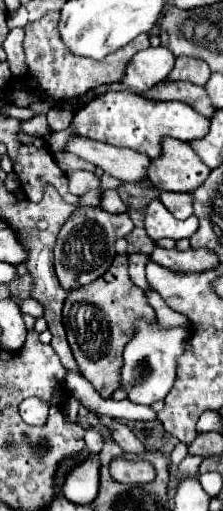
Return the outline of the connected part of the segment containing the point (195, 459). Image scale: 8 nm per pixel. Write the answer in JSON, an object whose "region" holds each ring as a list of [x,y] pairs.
{"region":[[[187,456],[187,458],[179,464],[179,472],[181,472],[183,476],[197,476],[197,468],[199,468],[201,460],[203,460],[203,458],[199,458],[199,456]]]}

